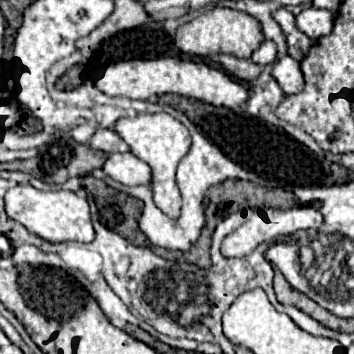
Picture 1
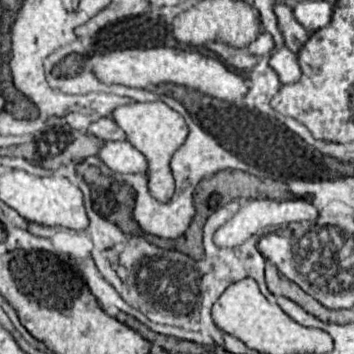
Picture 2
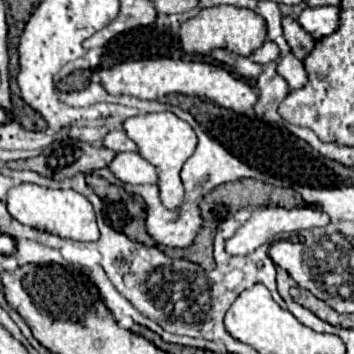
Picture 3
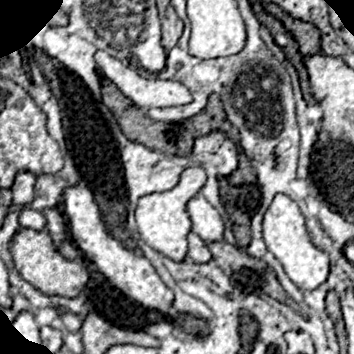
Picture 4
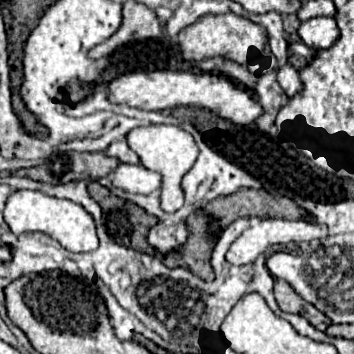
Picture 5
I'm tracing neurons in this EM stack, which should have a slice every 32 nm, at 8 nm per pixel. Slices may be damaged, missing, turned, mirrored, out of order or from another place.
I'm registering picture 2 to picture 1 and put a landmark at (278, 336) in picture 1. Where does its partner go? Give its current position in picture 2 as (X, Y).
(267, 328)

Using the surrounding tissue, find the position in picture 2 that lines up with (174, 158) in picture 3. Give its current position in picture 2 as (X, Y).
(167, 147)

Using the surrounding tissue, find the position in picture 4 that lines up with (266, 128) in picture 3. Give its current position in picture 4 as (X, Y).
(83, 163)

